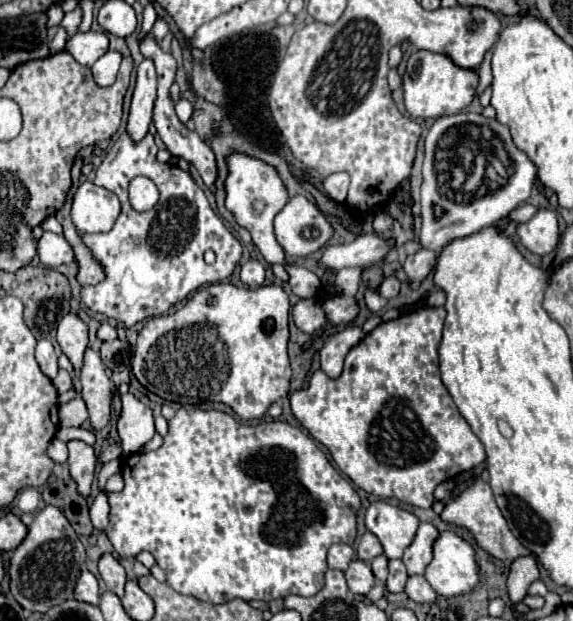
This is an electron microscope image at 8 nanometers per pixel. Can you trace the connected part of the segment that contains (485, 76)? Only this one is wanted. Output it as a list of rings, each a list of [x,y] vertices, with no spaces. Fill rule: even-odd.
[[[492,50],[490,52],[486,52],[486,56],[484,56],[484,60],[482,60],[482,64],[480,64],[480,68],[478,68],[478,74],[480,74],[480,84],[478,84],[478,96],[480,96],[480,92],[492,82],[492,70],[490,70],[490,54],[492,54]]]

